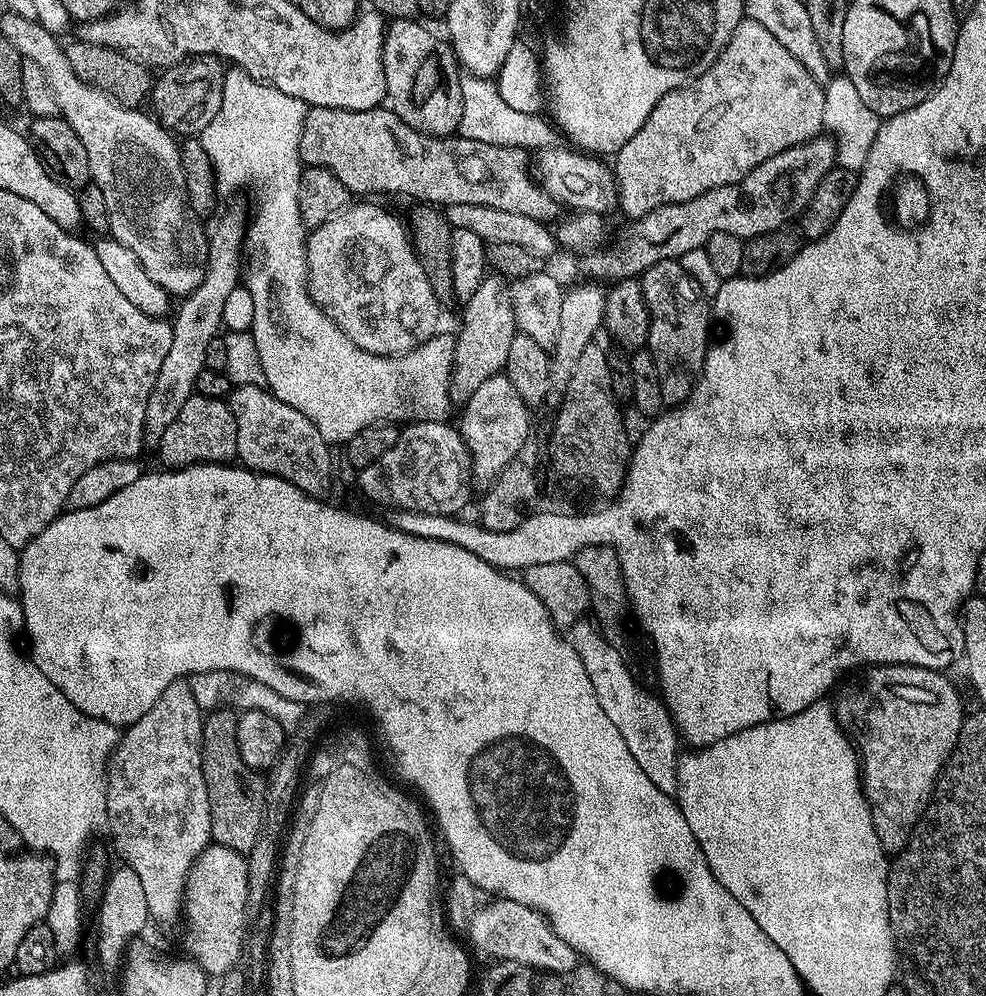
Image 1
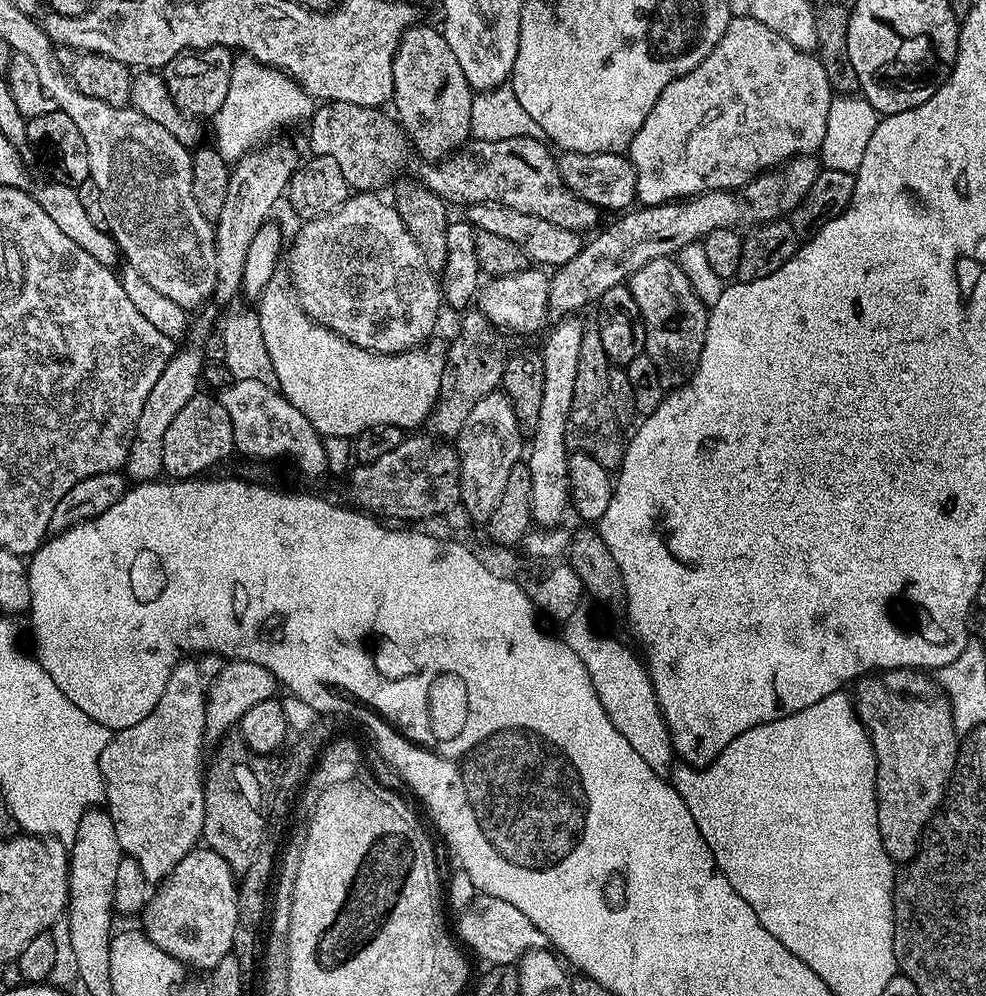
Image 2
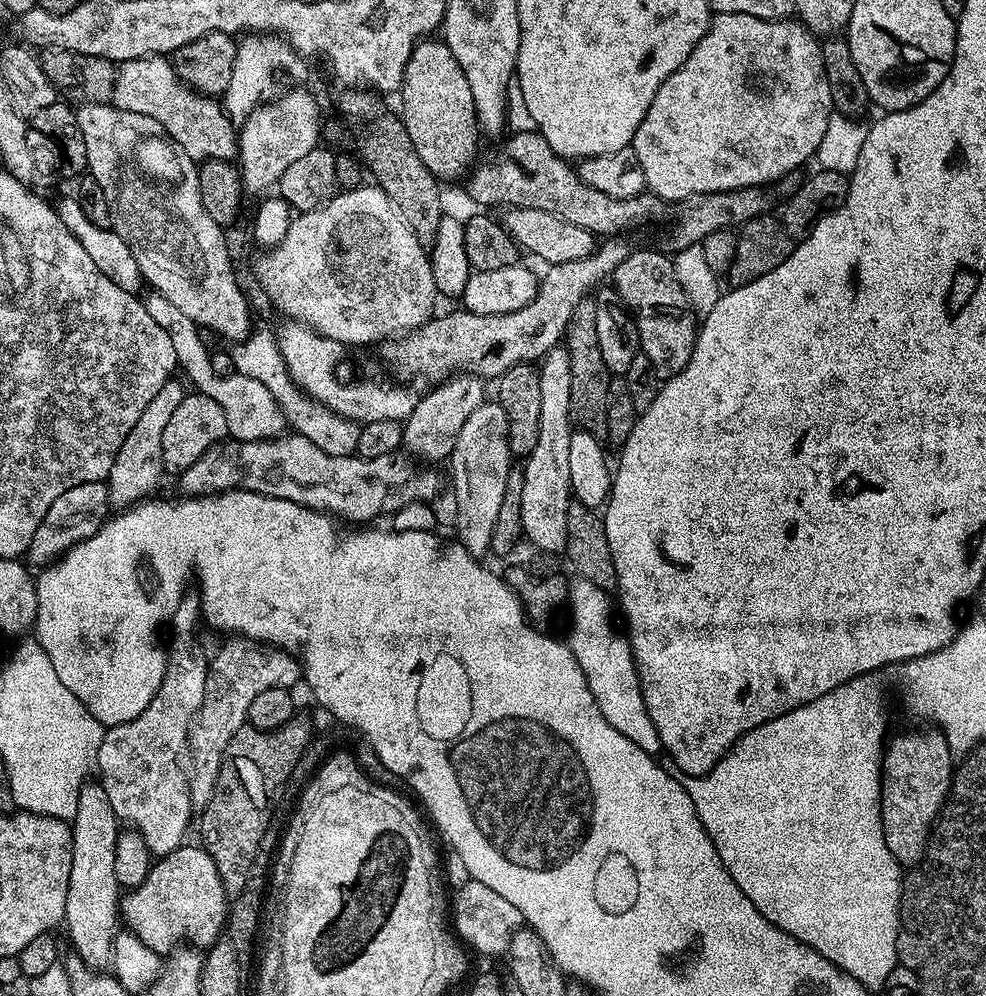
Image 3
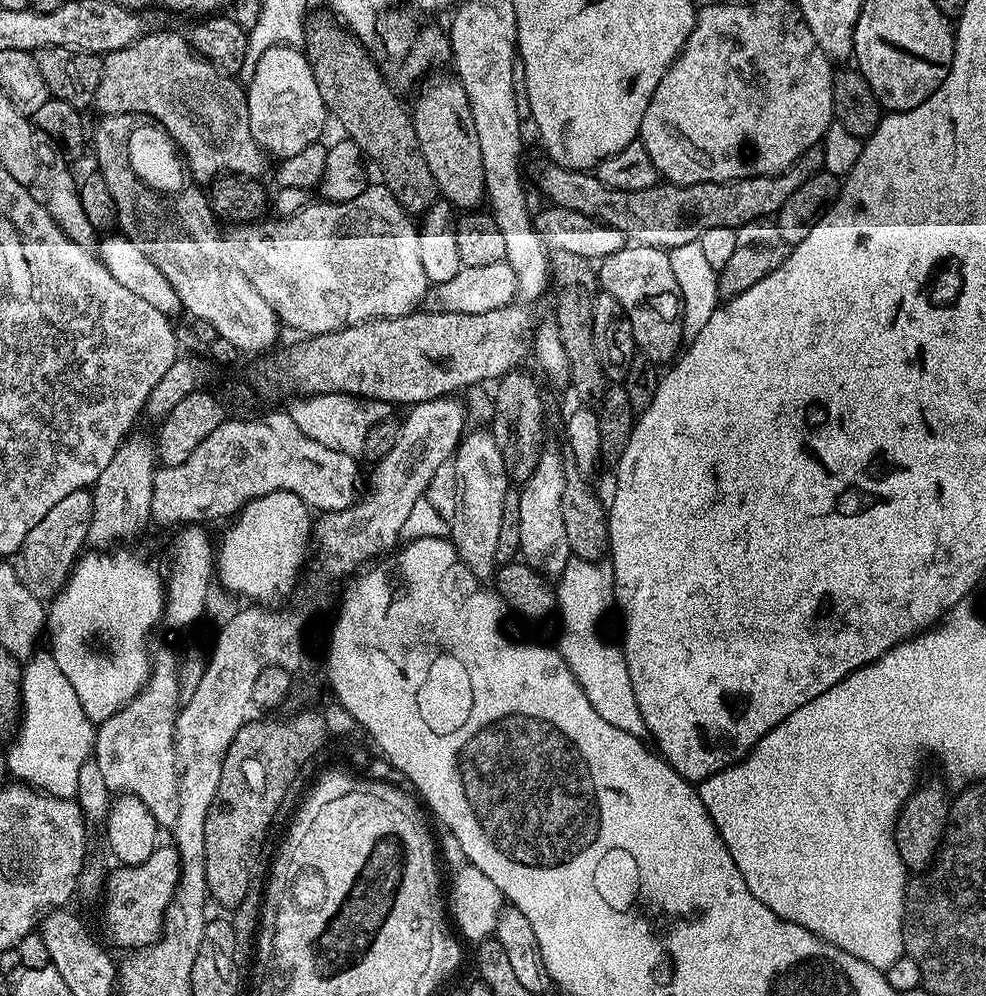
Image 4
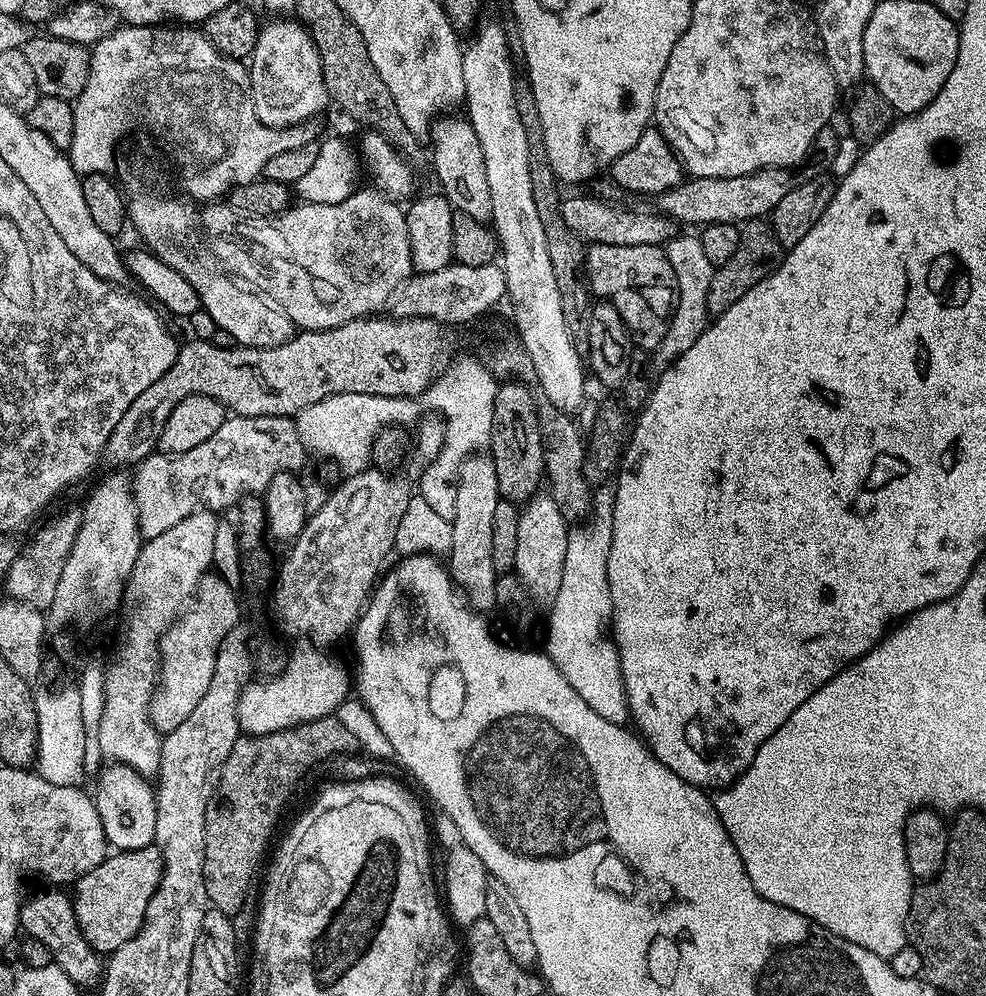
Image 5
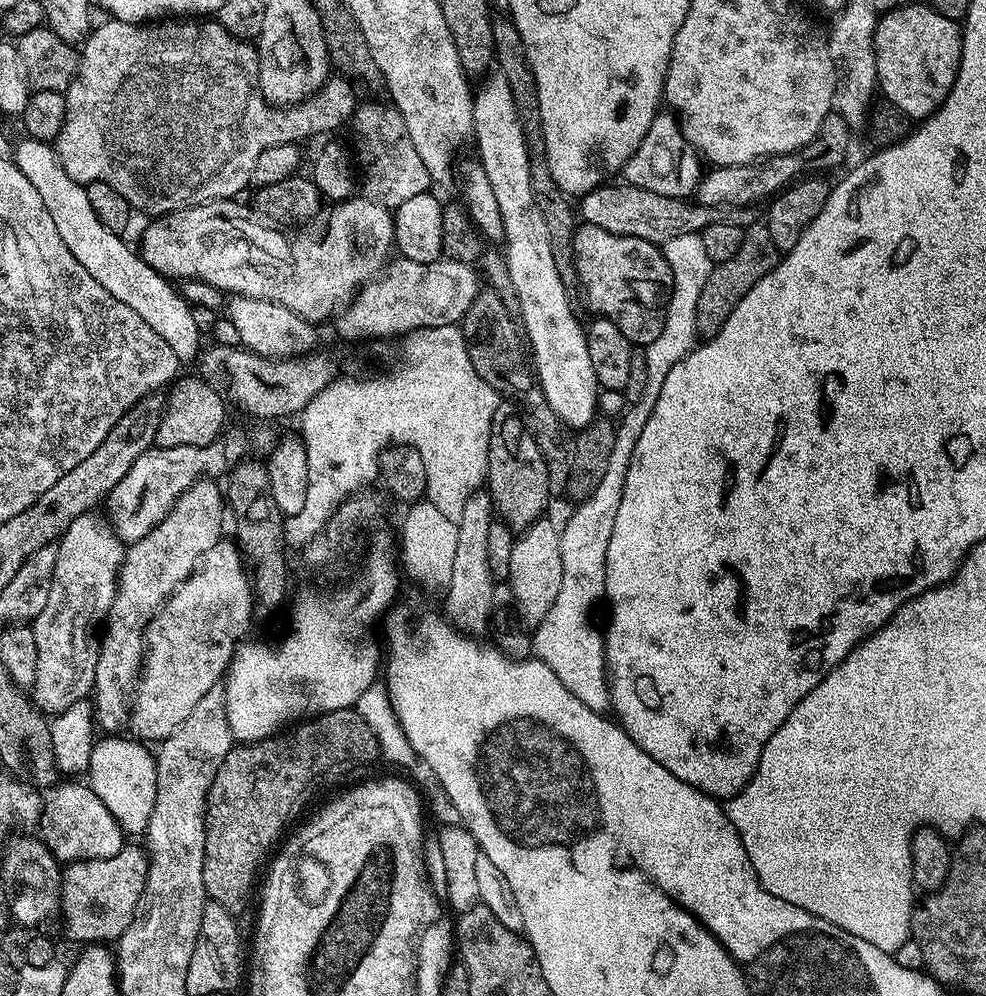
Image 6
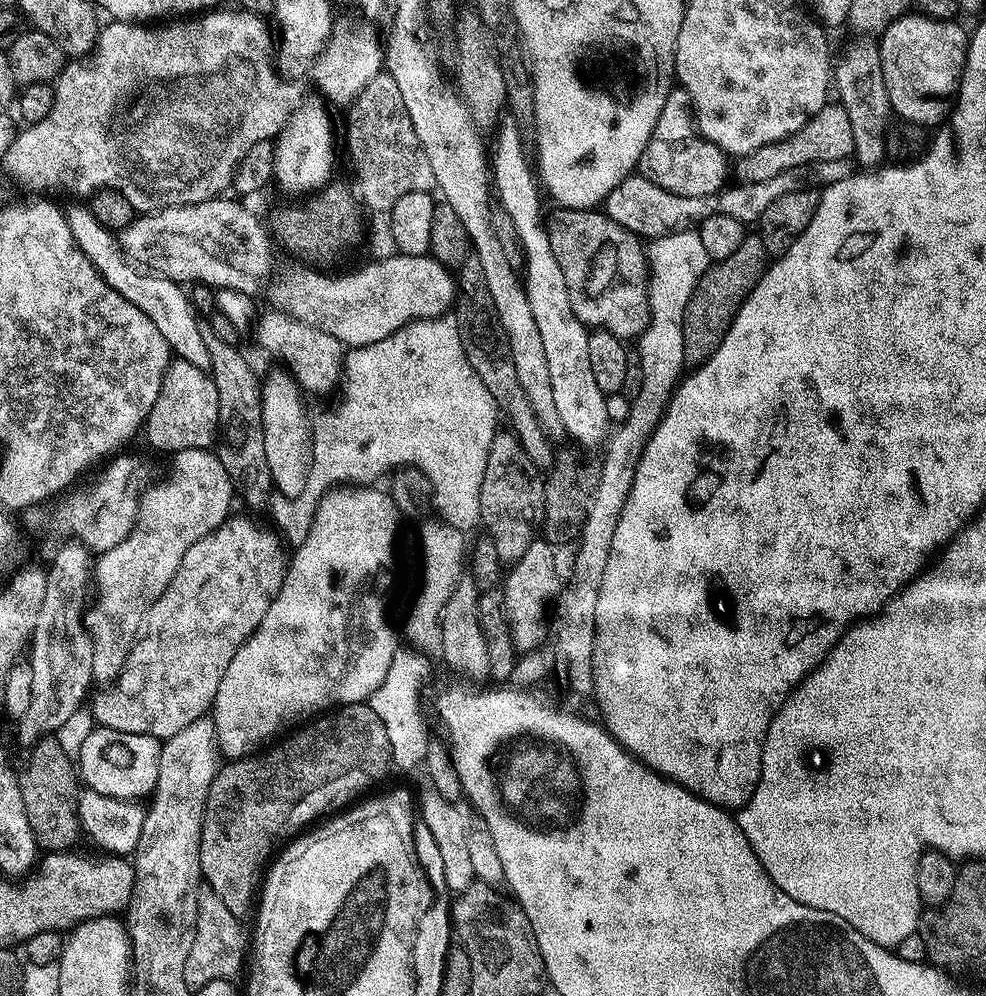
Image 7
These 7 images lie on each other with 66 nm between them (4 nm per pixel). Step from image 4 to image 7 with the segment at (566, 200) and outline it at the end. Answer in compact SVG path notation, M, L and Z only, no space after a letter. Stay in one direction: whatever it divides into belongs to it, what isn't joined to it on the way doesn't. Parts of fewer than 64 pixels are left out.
M829 102L822 106L822 110L818 110L818 114L814 114L814 118L810 118L810 122L806 122L802 130L784 140L758 146L758 150L739 157L734 164L734 176L737 176L736 180L741 184L767 182L780 172L794 170L798 166L848 160L852 156L853 146L854 133L850 130L850 118L846 118L846 110L839 102Z

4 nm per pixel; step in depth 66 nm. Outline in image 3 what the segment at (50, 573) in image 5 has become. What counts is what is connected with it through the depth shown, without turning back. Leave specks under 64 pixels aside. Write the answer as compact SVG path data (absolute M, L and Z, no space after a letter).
M105 481L82 482L78 486L70 486L70 490L66 490L66 494L58 494L58 498L54 498L54 506L46 510L46 518L42 518L28 547L27 563L32 566L55 564L75 544L81 544L97 530L105 527L109 516L108 485Z

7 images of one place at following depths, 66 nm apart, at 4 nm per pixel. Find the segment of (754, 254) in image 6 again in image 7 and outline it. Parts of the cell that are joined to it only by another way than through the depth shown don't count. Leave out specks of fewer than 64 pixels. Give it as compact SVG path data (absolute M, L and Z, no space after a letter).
M746 234L730 258L715 261L704 271L684 315L685 365L699 366L712 355L738 314L742 302L754 290L769 263L770 257L762 238L758 234Z

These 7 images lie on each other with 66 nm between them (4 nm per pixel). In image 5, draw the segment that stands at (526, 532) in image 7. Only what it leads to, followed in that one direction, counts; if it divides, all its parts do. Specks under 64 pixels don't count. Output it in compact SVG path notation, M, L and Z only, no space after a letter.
M504 382L497 387L490 455L494 462L494 474L498 474L498 490L503 499L527 502L541 491L546 480L544 443L538 430L536 396L533 389L527 388L525 384Z

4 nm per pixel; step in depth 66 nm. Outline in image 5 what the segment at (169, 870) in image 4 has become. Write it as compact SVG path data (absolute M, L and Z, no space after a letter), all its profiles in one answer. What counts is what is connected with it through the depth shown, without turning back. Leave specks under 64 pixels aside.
M154 842L133 852L113 851L101 864L94 866L94 870L76 881L72 906L77 924L93 951L111 954L138 934L146 918L146 906L150 906L150 898L154 898L154 890L158 890L163 869L164 859Z

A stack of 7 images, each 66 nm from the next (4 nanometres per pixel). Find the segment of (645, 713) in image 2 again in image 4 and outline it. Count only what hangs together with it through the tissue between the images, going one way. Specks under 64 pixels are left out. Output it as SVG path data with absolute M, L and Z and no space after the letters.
M570 559L566 562L566 570L555 581L556 607L560 616L560 657L570 666L570 674L578 682L582 694L590 701L597 712L597 720L610 722L617 730L626 730L626 734L634 734L641 738L648 736L646 722L642 722L642 710L638 710L638 702L634 698L634 685L630 682L630 670L626 670L626 658L623 647L616 644L604 633L604 619L608 611L613 611L616 602L616 587L612 584L612 570L607 563L594 560Z

